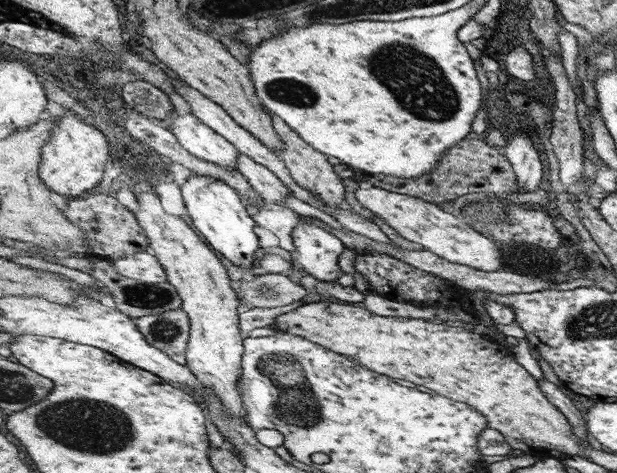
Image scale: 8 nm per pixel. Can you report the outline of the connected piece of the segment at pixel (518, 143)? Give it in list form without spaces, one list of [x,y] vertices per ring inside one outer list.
[[[518,132],[511,138],[506,138],[507,144],[501,150],[507,159],[511,161],[517,178],[517,191],[511,194],[525,194],[539,189],[543,180],[543,167],[539,154],[529,135],[526,132]]]

